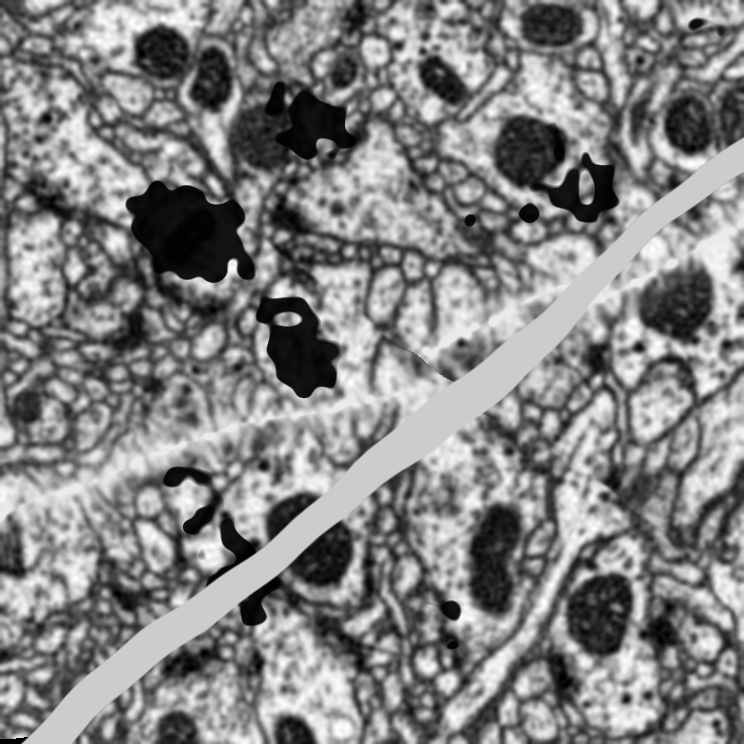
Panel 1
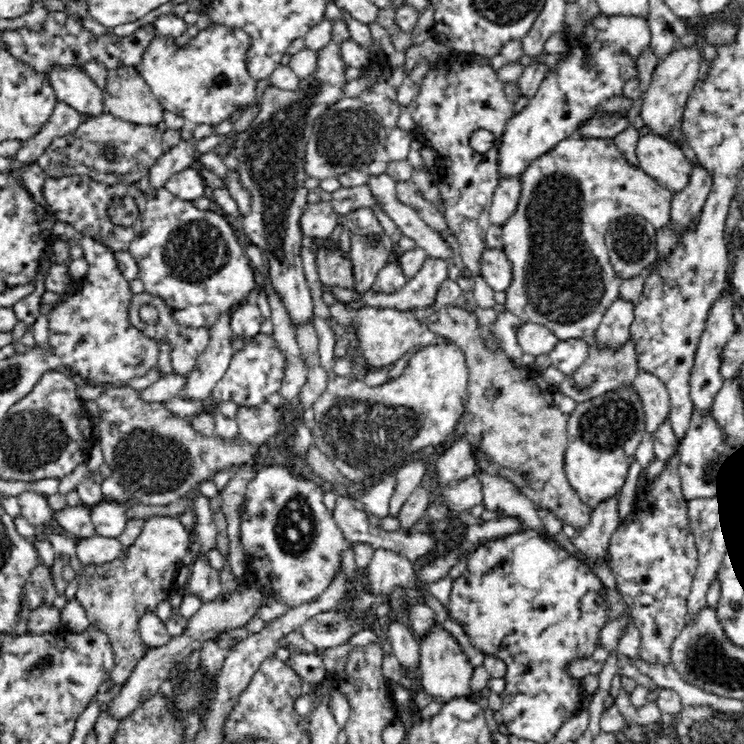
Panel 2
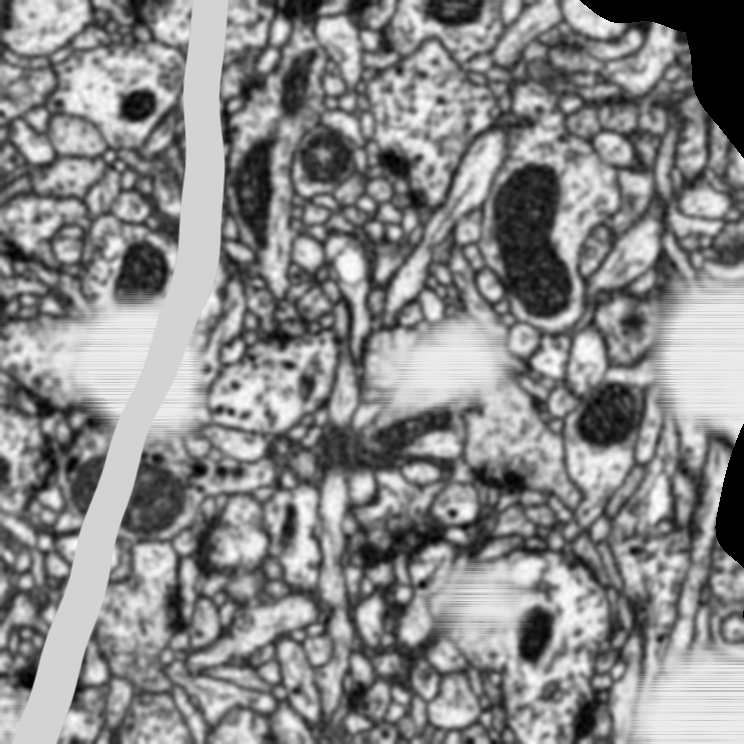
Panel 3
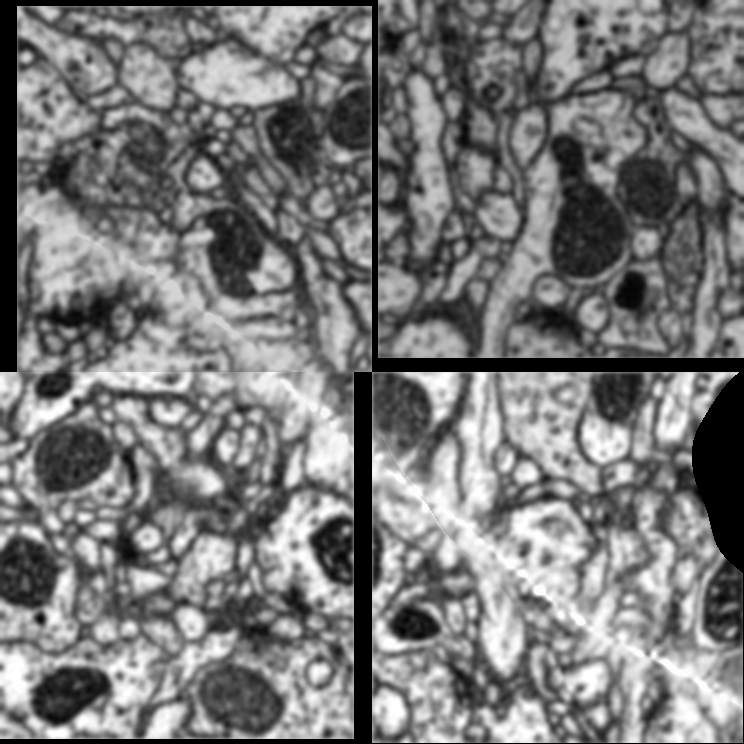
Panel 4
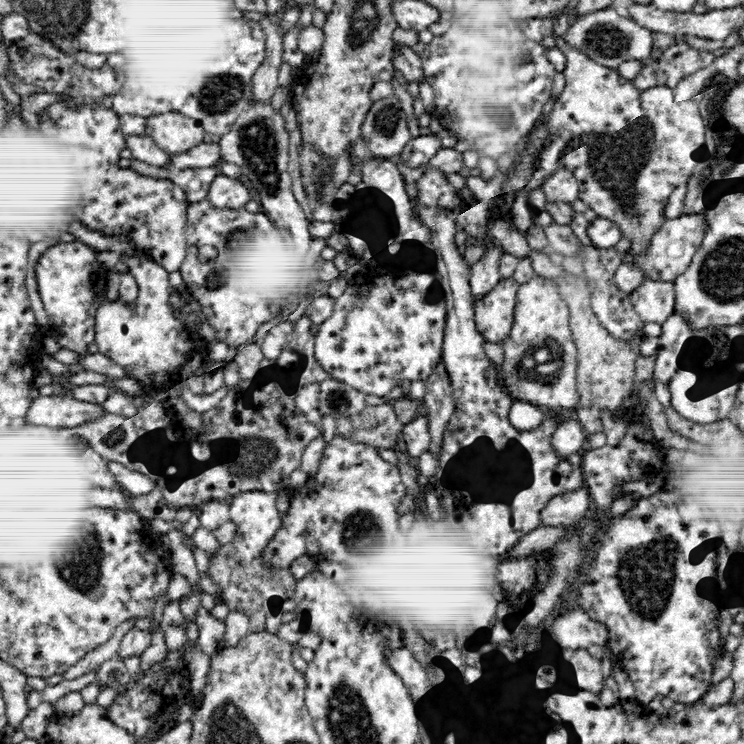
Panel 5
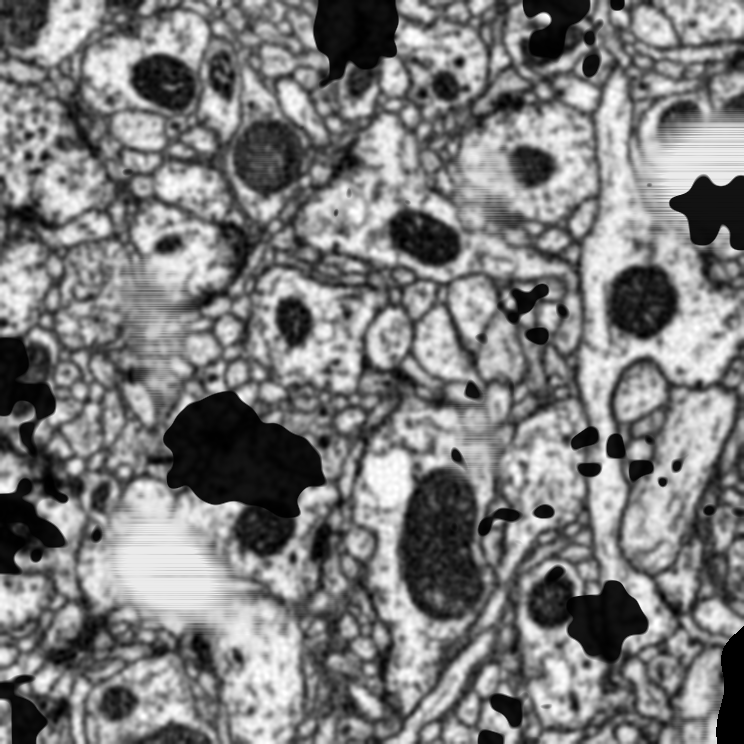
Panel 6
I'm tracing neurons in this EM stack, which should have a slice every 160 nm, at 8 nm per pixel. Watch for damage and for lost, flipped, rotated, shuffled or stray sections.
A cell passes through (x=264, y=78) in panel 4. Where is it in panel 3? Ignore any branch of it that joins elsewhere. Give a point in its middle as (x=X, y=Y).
(x=125, y=90)

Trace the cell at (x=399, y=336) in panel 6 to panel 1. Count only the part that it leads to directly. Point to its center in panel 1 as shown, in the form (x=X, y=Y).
(x=389, y=284)

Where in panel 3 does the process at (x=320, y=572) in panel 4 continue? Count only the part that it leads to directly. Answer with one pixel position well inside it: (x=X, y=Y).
(x=288, y=518)

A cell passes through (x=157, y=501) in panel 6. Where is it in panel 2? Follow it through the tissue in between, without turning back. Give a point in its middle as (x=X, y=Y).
(x=116, y=596)

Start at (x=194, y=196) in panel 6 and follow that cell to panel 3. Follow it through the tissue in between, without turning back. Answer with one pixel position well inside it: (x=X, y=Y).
(x=132, y=208)

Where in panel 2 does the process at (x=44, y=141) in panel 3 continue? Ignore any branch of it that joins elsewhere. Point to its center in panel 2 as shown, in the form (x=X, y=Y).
(x=72, y=86)

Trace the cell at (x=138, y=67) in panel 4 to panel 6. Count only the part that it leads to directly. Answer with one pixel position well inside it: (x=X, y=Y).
(x=143, y=131)

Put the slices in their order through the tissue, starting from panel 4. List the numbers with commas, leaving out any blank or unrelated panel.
4, 2, 3, 5, 1, 6

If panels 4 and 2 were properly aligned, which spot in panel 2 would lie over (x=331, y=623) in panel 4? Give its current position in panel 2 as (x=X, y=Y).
(x=283, y=620)

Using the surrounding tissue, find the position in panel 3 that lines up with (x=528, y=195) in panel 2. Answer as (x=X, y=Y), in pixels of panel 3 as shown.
(x=497, y=205)

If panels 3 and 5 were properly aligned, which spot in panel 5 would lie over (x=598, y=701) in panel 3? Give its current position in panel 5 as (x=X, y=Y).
(x=718, y=647)

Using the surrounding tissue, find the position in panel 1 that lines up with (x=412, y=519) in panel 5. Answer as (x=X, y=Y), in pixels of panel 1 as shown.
(x=369, y=547)

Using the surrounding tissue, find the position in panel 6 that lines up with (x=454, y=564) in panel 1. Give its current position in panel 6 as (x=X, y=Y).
(x=397, y=545)

